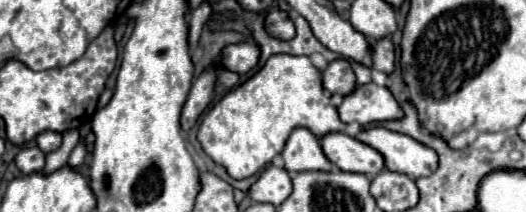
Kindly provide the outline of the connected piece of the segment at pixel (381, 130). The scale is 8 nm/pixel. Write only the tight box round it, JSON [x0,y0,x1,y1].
[357,127,437,179]

